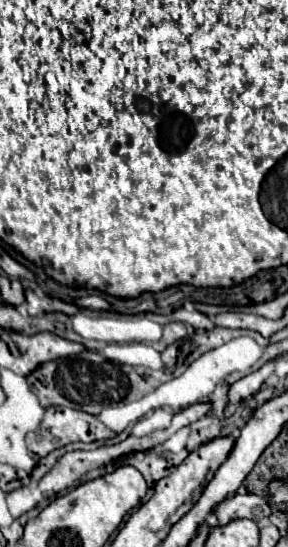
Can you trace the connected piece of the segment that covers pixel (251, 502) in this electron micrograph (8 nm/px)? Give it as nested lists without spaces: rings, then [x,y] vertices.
[[[233,495],[225,499],[219,509],[215,511],[217,515],[217,525],[227,525],[233,519],[251,519],[251,521],[261,521],[271,515],[269,503],[265,503],[263,497],[259,495]]]

